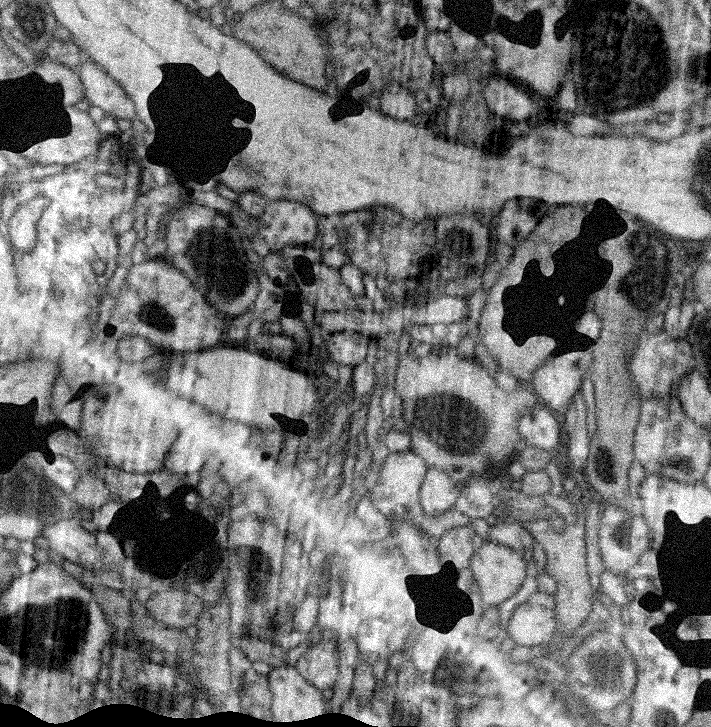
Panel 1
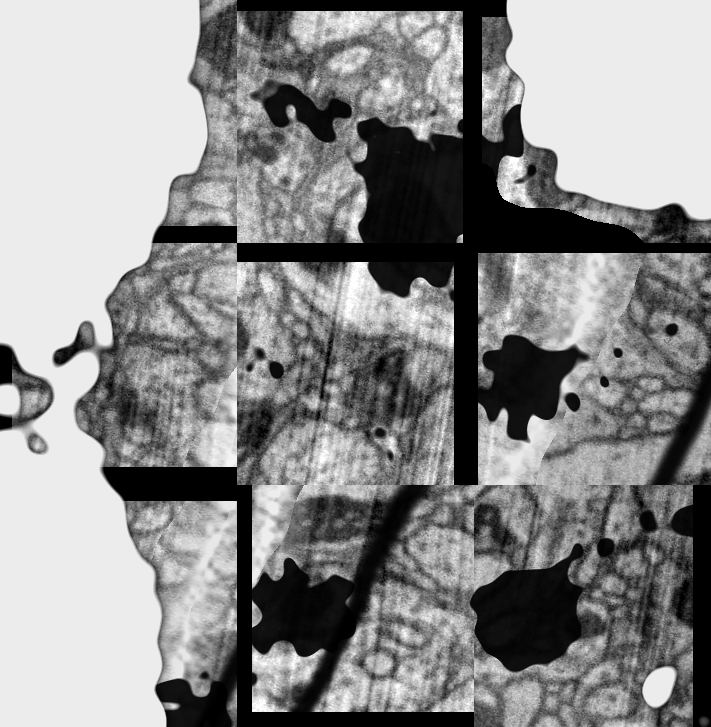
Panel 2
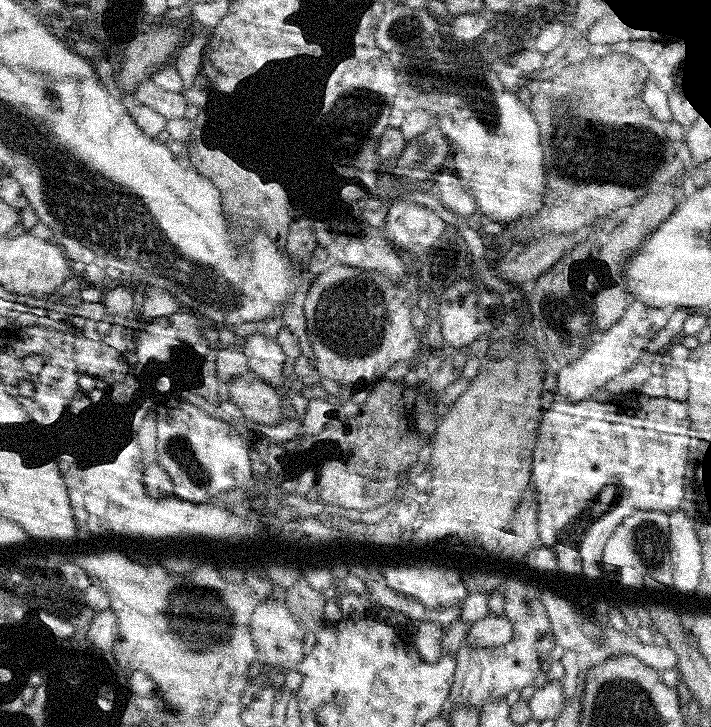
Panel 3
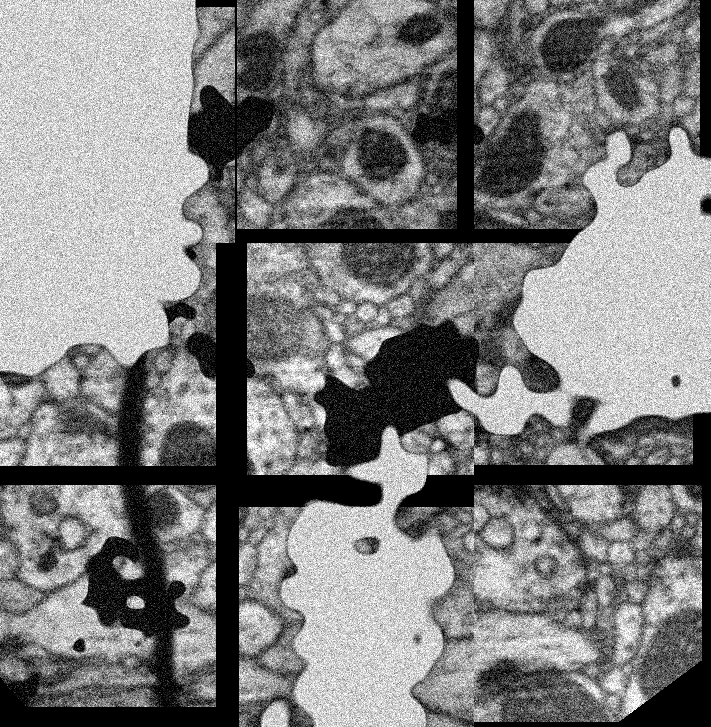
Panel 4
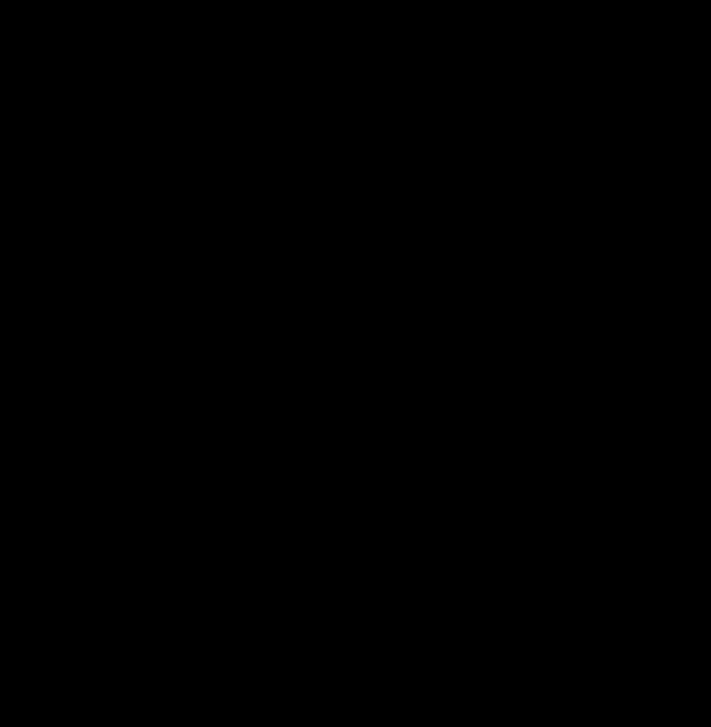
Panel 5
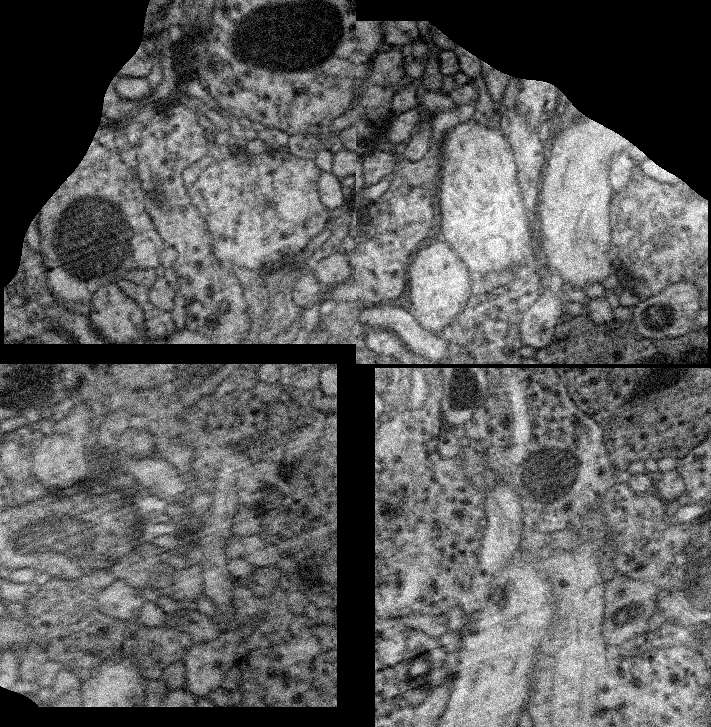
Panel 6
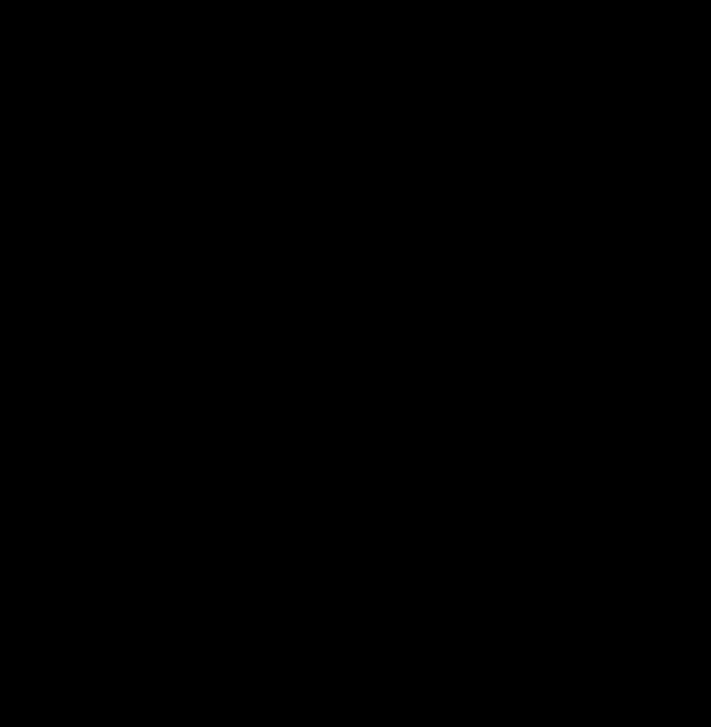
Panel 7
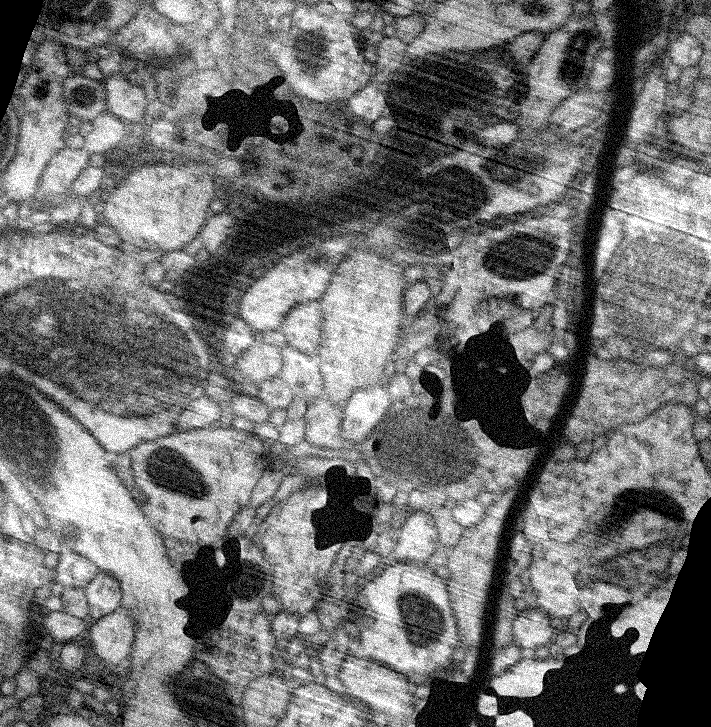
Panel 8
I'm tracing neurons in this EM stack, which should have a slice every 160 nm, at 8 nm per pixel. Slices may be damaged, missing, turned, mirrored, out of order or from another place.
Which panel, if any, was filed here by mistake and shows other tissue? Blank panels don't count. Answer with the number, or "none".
6

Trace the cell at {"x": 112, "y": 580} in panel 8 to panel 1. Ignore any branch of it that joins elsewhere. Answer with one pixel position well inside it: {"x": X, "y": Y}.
{"x": 136, "y": 426}

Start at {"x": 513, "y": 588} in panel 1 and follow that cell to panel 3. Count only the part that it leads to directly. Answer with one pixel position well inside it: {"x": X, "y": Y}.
{"x": 491, "y": 632}

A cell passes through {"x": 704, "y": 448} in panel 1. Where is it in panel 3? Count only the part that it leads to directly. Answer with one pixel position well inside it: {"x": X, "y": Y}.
{"x": 638, "y": 557}

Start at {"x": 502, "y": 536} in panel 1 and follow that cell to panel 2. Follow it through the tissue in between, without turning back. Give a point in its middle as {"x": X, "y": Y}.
{"x": 493, "y": 668}

